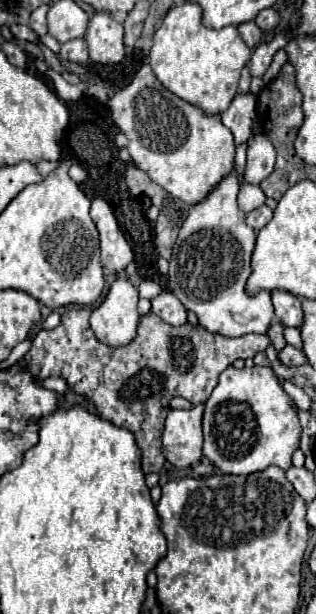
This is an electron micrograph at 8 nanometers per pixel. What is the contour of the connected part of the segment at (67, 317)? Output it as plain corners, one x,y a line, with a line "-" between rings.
72,306
62,314
62,320
54,330
40,330
32,340
32,348
22,358
24,370
40,380
48,376
64,378
68,388
96,404
96,410
104,420
132,430
142,450
142,470
146,474
160,472
166,462
160,448
160,436
170,410
170,400
182,396
194,404
206,402
218,376
234,360
254,358
254,354
270,346
270,340
264,334
224,338
206,332
202,326
168,326
150,312
148,316
140,316
136,338
126,346
114,348
94,336
88,318
88,308

